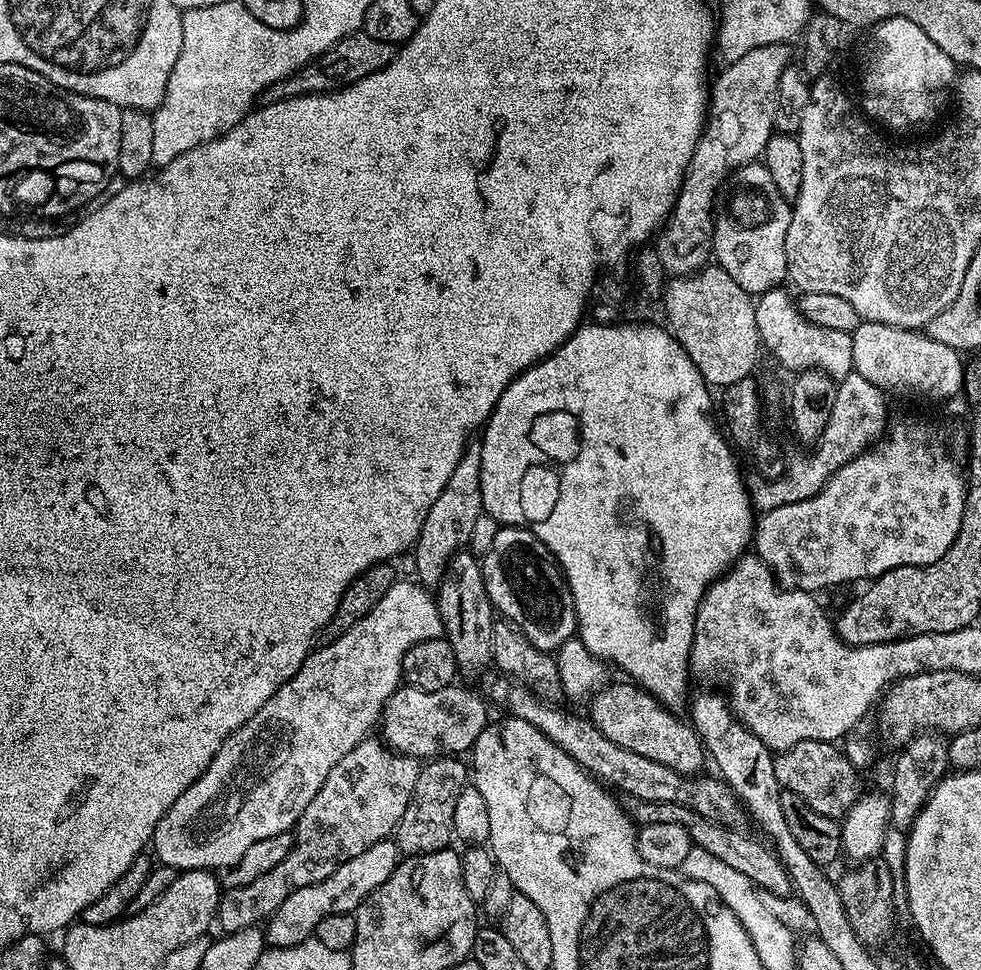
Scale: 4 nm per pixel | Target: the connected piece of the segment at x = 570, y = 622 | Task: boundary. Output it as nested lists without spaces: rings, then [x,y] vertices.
[[[501,526],[490,550],[482,557],[482,567],[486,594],[490,598],[493,609],[518,630],[522,630],[522,634],[526,634],[526,638],[530,638],[530,642],[534,642],[538,650],[549,654],[555,653],[567,640],[577,635],[576,607],[572,592],[566,587],[566,581],[559,564],[552,556],[552,551],[531,530]]]

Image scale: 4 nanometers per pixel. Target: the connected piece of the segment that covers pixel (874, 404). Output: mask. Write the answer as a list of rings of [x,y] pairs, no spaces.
[[[855,370],[845,380],[839,381],[830,422],[826,422],[826,430],[815,444],[814,450],[809,451],[812,453],[808,457],[789,455],[784,473],[776,480],[756,478],[756,481],[748,484],[753,509],[763,514],[778,510],[778,506],[814,498],[814,494],[820,492],[838,469],[846,466],[846,462],[853,460],[885,435],[890,419],[888,420],[888,404],[884,400],[887,400],[885,393],[878,386],[866,382],[866,378],[862,378]]]

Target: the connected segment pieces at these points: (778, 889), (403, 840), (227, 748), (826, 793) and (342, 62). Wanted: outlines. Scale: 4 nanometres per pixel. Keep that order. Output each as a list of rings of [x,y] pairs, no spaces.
[[[640,802],[635,807],[635,819],[641,825],[650,823],[680,824],[689,832],[689,837],[695,847],[710,850],[710,854],[714,854],[714,858],[719,858],[720,861],[734,866],[734,870],[739,870],[741,874],[746,874],[746,878],[750,878],[750,882],[754,882],[756,887],[765,893],[773,892],[776,896],[784,896],[792,892],[792,880],[788,877],[787,868],[784,867],[775,851],[763,839],[760,839],[761,841],[755,840],[754,837],[747,836],[746,833],[739,832],[736,828],[727,828],[724,825],[727,823],[721,822],[719,819],[707,820],[705,816],[698,815],[697,812],[692,811],[691,807],[683,804]]]
[[[444,754],[429,759],[421,767],[418,782],[414,782],[414,794],[406,806],[406,814],[402,814],[394,833],[396,845],[405,857],[437,852],[453,843],[454,802],[458,802],[458,794],[462,794],[470,780],[469,765],[460,760],[463,759]]]
[[[397,579],[382,602],[366,614],[332,644],[317,647],[308,653],[302,666],[238,731],[232,732],[222,750],[214,754],[210,766],[166,810],[150,841],[151,851],[160,864],[177,870],[233,868],[261,838],[292,832],[306,806],[322,790],[322,782],[358,742],[369,735],[372,723],[381,719],[390,697],[401,687],[400,663],[406,650],[419,640],[439,640],[444,636],[444,623],[433,593],[415,579]]]
[[[811,740],[798,742],[785,752],[775,753],[774,774],[781,789],[796,792],[818,814],[826,814],[831,820],[839,821],[853,803],[862,795],[858,769],[847,758],[843,751],[836,749],[831,740]]]
[[[363,30],[343,36],[338,43],[332,45],[328,52],[323,52],[312,63],[301,68],[299,72],[286,80],[279,80],[264,91],[258,98],[261,105],[282,102],[295,96],[309,96],[311,92],[335,92],[337,88],[345,88],[348,84],[358,82],[378,70],[382,70],[395,58],[397,49],[386,42],[378,42],[370,38]]]

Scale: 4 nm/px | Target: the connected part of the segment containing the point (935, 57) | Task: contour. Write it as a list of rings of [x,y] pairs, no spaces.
[[[910,18],[881,20],[872,25],[867,36],[864,69],[860,72],[860,100],[858,96],[863,115],[888,128],[916,128],[934,119],[944,99],[947,96],[949,99],[950,89],[957,83],[958,65],[938,50],[926,30],[914,26]]]

